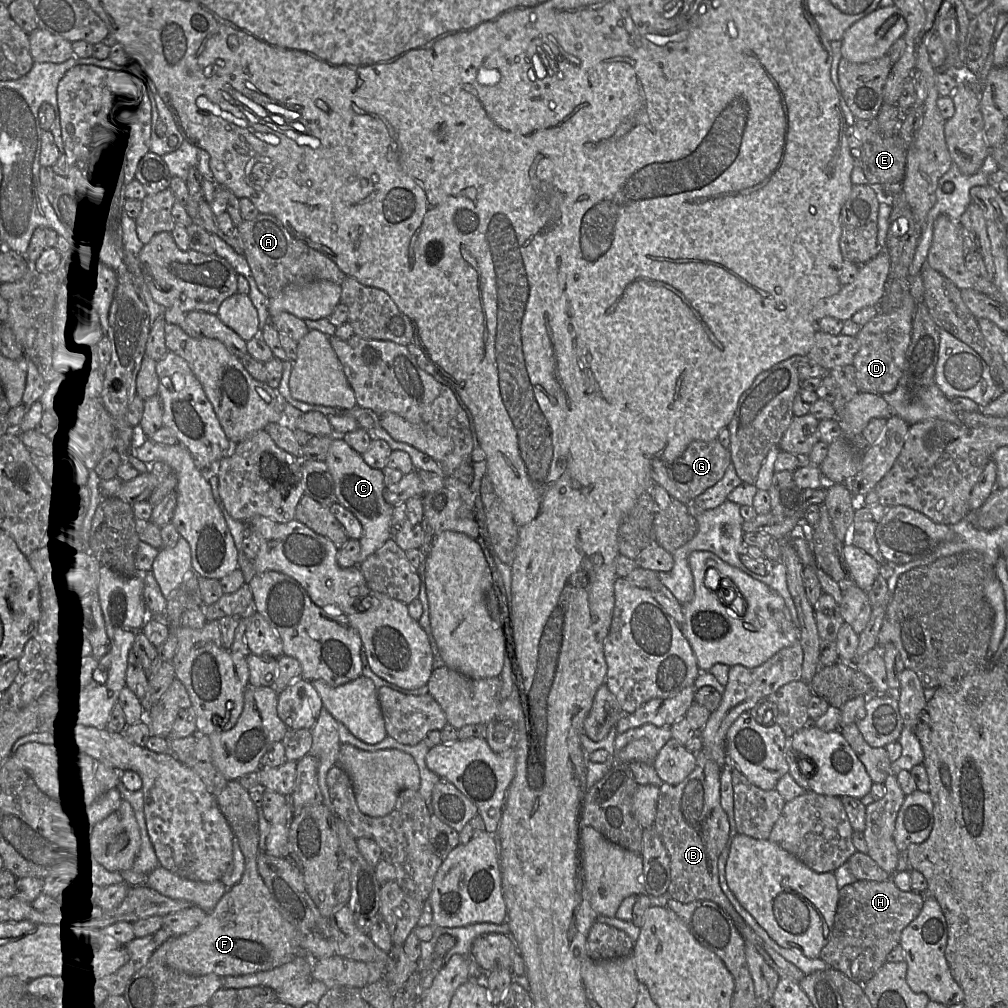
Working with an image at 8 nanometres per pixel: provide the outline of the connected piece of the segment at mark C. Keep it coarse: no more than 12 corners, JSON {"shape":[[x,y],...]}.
{"shape":[[342,436],[325,463],[363,529],[359,567],[391,538],[384,473]]}

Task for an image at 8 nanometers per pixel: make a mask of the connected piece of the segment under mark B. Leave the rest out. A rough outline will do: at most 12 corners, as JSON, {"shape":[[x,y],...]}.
{"shape":[[701,750],[659,789],[653,827],[667,894],[733,907],[719,883],[730,838],[720,766]]}

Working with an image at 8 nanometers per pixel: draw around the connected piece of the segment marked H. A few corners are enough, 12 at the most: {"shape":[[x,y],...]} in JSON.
{"shape":[[892,879],[839,889],[819,959],[864,985],[924,894]]}

